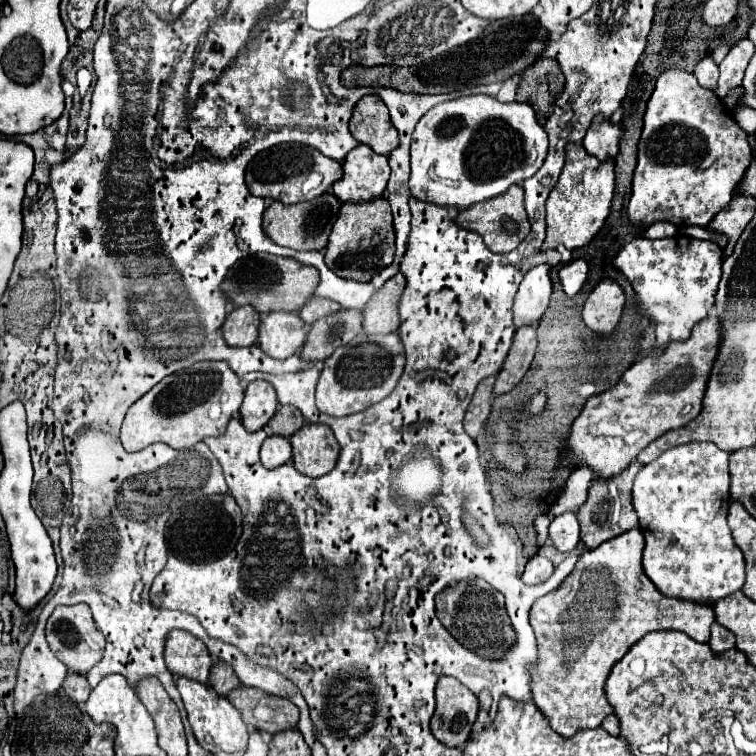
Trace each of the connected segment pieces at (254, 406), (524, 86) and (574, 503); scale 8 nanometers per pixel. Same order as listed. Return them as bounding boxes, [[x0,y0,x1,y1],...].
[[239,381,277,431],[517,57,563,119],[553,465,593,515]]

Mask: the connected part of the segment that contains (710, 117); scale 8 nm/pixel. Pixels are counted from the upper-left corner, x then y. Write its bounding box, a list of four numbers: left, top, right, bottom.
[627,69,751,229]

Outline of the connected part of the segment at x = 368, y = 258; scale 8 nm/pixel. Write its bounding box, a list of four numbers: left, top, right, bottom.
[325,199,395,283]

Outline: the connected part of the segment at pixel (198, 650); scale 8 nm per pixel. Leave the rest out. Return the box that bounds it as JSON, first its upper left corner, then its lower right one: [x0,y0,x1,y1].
[165,629,213,683]

